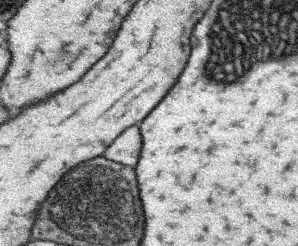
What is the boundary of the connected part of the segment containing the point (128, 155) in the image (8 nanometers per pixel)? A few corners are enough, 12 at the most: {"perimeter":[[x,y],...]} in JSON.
{"perimeter":[[139,124],[129,127],[105,151],[106,158],[138,165],[142,153]]}

